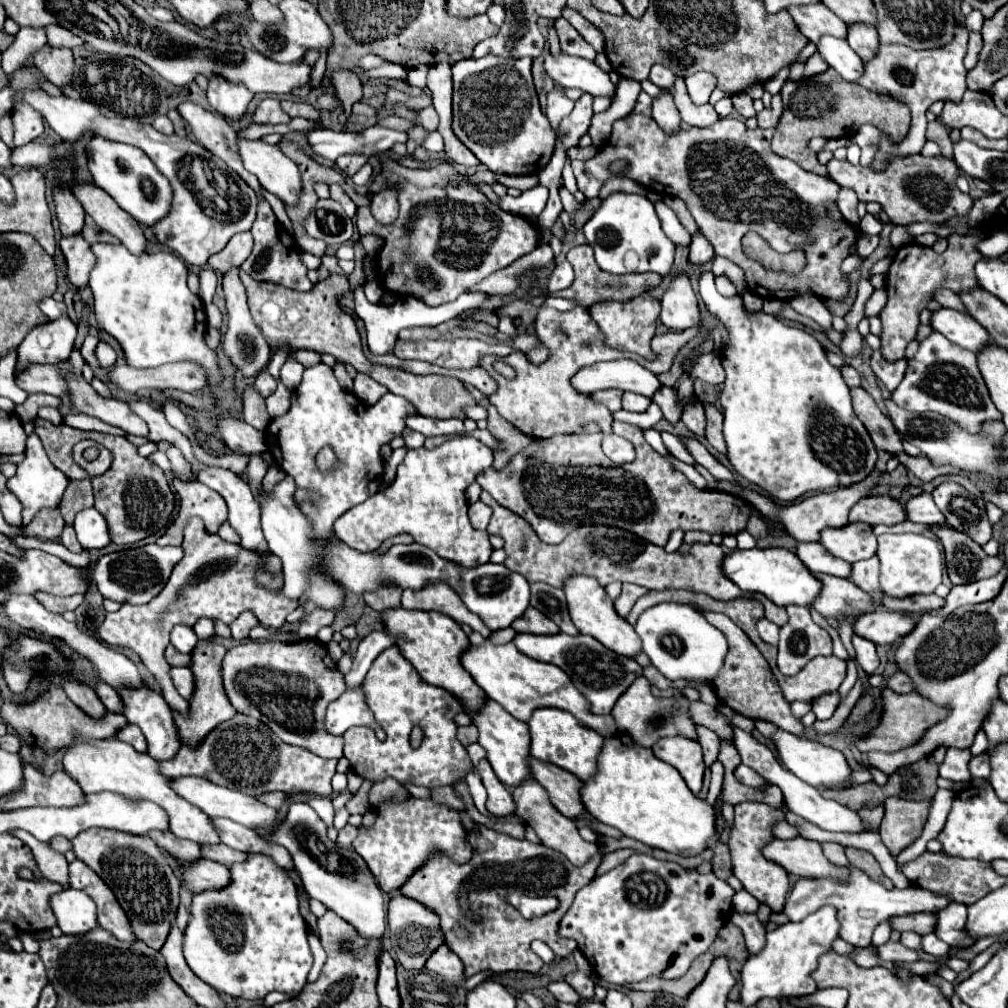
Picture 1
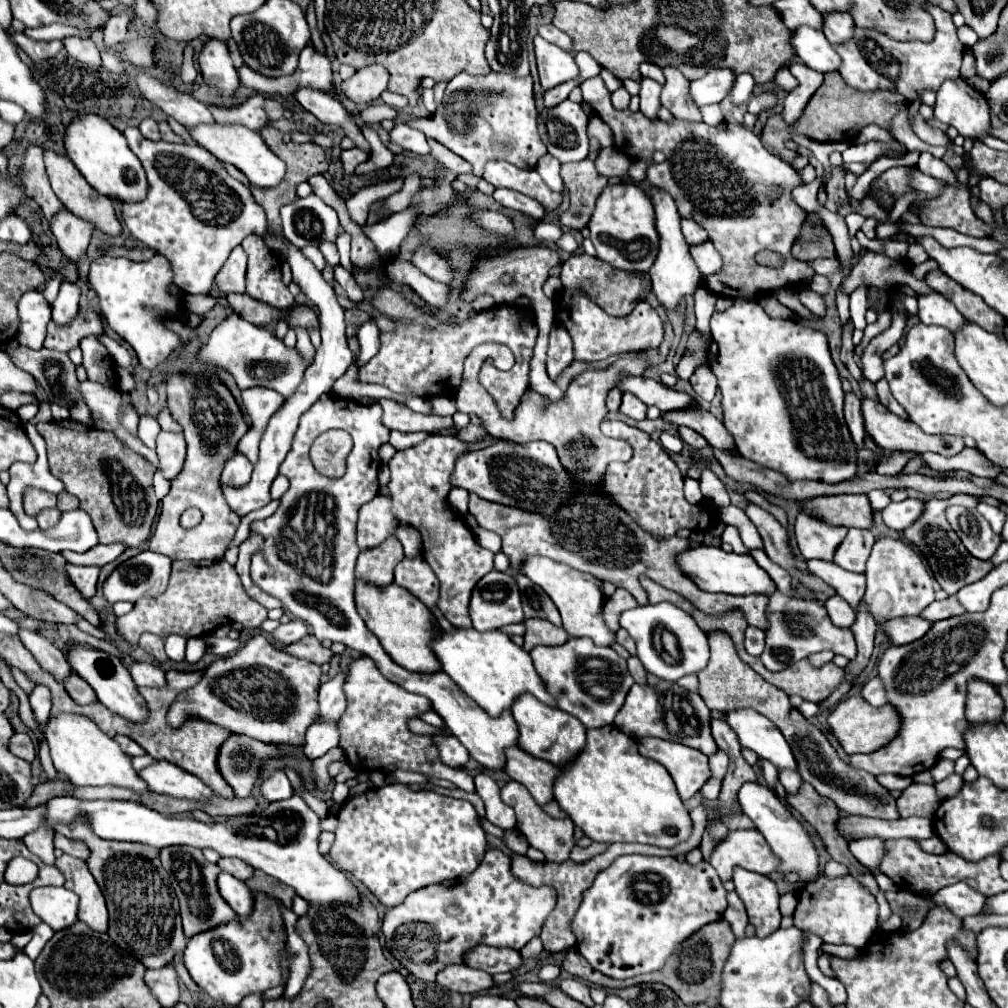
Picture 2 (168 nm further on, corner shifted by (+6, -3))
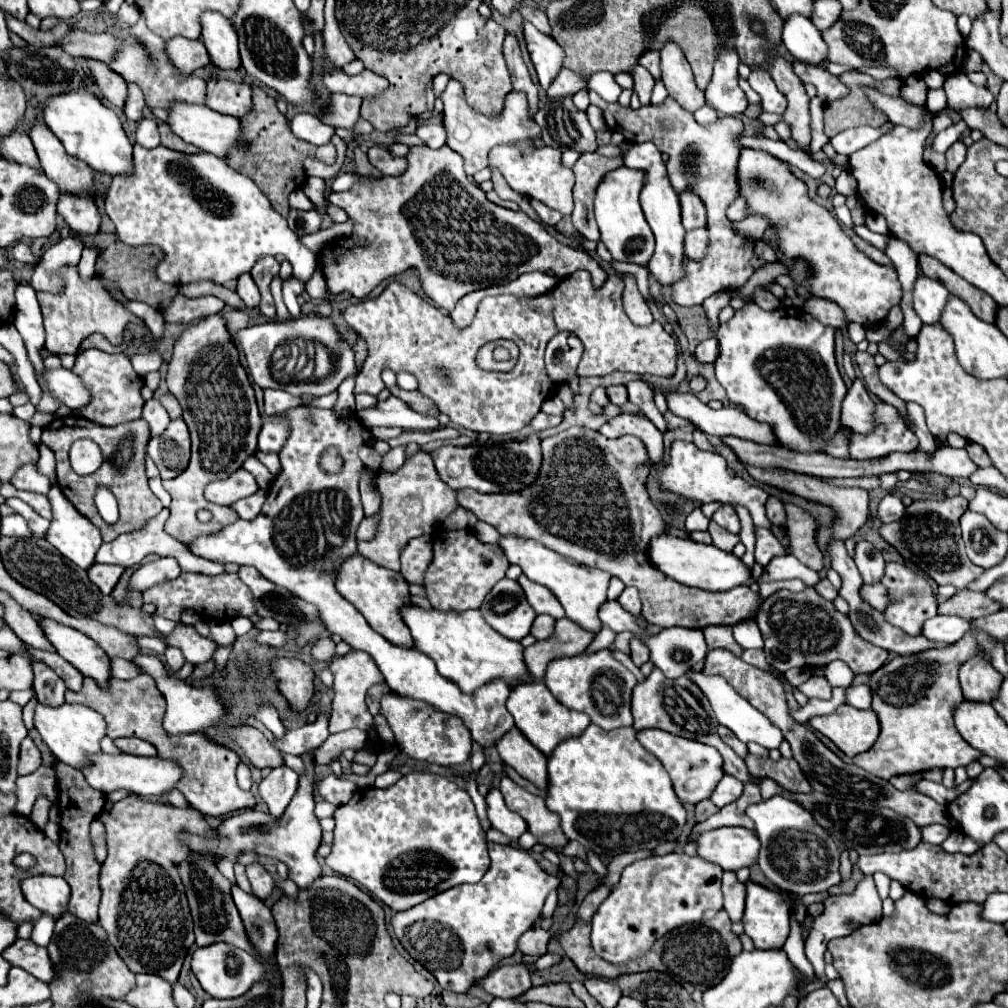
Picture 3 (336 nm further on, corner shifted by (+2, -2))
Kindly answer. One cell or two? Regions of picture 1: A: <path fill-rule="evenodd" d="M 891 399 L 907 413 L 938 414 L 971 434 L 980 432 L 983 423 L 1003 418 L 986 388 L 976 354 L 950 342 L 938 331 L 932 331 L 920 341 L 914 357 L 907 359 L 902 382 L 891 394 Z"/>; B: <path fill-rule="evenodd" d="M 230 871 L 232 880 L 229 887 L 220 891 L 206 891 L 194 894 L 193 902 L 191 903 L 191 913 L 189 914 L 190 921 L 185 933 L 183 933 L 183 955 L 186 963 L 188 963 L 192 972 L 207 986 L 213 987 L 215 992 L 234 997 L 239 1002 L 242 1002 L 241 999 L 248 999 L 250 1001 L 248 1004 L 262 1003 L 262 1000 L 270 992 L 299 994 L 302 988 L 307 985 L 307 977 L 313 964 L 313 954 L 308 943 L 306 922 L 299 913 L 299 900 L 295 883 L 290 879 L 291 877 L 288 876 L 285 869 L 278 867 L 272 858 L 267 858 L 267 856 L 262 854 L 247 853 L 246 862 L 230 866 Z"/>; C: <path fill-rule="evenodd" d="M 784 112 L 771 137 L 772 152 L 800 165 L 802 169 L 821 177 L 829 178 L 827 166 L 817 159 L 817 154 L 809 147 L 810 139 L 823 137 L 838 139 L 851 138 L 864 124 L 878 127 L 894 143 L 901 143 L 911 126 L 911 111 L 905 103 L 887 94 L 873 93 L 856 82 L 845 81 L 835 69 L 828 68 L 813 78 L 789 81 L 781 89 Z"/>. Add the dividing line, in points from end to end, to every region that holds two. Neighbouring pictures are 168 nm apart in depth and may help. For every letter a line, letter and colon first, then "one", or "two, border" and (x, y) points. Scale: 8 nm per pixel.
A: one
B: one
C: one

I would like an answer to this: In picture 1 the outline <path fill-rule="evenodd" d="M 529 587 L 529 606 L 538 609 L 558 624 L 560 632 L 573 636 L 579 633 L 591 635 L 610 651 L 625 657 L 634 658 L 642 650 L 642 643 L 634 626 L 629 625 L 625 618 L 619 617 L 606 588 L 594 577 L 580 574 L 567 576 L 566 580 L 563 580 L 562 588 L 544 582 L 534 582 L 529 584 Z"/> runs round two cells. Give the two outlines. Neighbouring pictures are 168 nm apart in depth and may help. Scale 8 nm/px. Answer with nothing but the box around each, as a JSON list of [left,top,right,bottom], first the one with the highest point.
[[562,574,642,658],[529,582,579,636]]

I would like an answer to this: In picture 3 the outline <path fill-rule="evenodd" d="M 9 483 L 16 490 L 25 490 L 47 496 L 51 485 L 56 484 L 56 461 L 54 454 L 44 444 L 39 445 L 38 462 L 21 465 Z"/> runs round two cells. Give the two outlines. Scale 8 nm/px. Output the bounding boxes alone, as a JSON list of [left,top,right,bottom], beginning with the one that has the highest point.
[[37,444,56,484],[9,462,53,496]]

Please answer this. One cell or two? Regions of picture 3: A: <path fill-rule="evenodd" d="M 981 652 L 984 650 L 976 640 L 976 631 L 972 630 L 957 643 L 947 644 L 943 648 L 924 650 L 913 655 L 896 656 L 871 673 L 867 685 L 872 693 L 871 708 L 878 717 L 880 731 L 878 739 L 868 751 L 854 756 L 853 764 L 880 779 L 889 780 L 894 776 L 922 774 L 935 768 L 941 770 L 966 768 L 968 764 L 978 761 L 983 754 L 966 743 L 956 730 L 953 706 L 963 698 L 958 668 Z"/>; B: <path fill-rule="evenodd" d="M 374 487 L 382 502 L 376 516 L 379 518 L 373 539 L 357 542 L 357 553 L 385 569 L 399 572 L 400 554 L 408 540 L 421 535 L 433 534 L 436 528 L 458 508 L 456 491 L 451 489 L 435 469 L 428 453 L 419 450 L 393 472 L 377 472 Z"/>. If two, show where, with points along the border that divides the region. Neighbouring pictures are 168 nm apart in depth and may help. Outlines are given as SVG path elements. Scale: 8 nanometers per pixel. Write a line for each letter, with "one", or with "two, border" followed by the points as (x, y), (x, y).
A: one
B: one

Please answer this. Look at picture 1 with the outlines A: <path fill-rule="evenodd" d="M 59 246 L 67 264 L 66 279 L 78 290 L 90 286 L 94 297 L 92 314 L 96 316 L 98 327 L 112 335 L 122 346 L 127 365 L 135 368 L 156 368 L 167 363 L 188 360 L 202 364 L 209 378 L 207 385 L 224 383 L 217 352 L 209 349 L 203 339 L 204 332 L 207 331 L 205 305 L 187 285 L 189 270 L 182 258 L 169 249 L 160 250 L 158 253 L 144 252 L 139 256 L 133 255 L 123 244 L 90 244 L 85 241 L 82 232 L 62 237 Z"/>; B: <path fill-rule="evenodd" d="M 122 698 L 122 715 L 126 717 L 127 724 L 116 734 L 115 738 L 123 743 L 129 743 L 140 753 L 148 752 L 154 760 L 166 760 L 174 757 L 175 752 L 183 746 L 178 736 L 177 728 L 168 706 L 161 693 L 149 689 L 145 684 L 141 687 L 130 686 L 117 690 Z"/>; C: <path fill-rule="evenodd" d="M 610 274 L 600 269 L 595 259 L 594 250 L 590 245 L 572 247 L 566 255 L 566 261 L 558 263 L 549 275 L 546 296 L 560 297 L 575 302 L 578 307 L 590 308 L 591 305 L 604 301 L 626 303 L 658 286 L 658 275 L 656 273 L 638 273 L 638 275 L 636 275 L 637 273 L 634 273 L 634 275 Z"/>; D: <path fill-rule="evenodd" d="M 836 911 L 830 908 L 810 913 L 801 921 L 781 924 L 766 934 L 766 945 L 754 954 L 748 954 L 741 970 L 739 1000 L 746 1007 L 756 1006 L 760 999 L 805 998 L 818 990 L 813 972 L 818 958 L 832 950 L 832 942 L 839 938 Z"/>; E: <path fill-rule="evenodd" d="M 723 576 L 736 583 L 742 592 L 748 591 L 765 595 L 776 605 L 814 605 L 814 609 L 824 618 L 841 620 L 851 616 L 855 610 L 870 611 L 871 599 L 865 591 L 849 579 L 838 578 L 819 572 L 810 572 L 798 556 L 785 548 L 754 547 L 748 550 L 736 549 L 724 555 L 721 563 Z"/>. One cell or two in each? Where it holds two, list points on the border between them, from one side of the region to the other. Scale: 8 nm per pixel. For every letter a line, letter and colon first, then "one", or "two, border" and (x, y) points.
A: two, border (91, 244), (90, 250), (94, 256), (94, 263), (88, 275), (89, 284)
B: two, border (127, 724), (130, 723), (141, 731), (146, 741), (147, 751)
C: two, border (567, 259), (572, 267), (572, 281), (565, 288), (548, 292)
D: one
E: two, border (813, 572), (821, 584), (821, 588), (813, 598), (813, 603)

